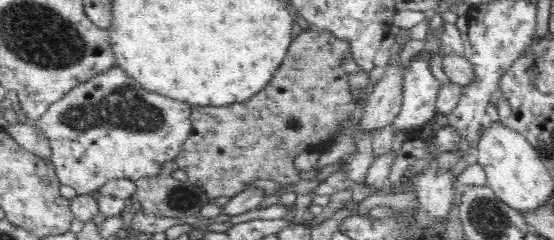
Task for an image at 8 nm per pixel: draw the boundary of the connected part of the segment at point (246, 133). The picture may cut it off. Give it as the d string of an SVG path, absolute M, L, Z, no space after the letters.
M310 24L308 30L302 30L298 35L294 36L292 44L288 49L288 53L286 53L286 57L284 57L284 61L282 61L282 65L280 65L282 69L278 69L278 73L272 77L270 85L256 93L254 97L224 107L193 106L191 109L190 135L186 138L184 145L182 145L180 154L174 159L179 166L179 169L186 172L190 184L204 190L204 193L206 193L206 196L208 196L210 201L214 201L221 196L232 198L239 195L247 188L247 185L250 185L250 183L254 181L254 179L266 179L279 183L282 186L297 184L300 181L300 175L298 175L294 164L296 157L303 152L309 152L308 149L314 144L330 142L332 145L334 143L334 136L340 131L342 123L346 123L346 121L352 117L351 115L354 111L356 101L354 100L352 89L348 83L349 72L340 66L340 63L342 63L342 57L348 57L350 55L351 53L349 53L349 49L347 49L346 43L343 43L343 41L340 41L339 39L335 39L335 37L332 37L325 31L319 31L319 29L316 29Z

